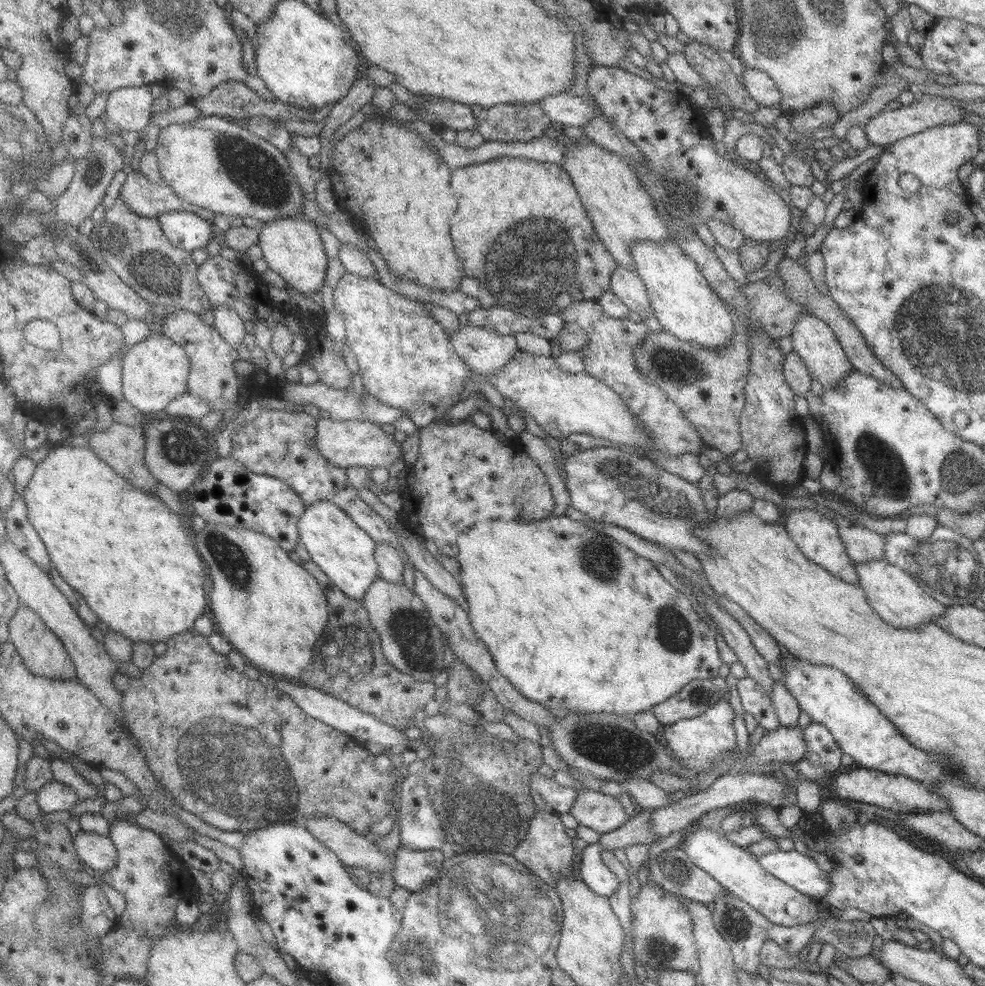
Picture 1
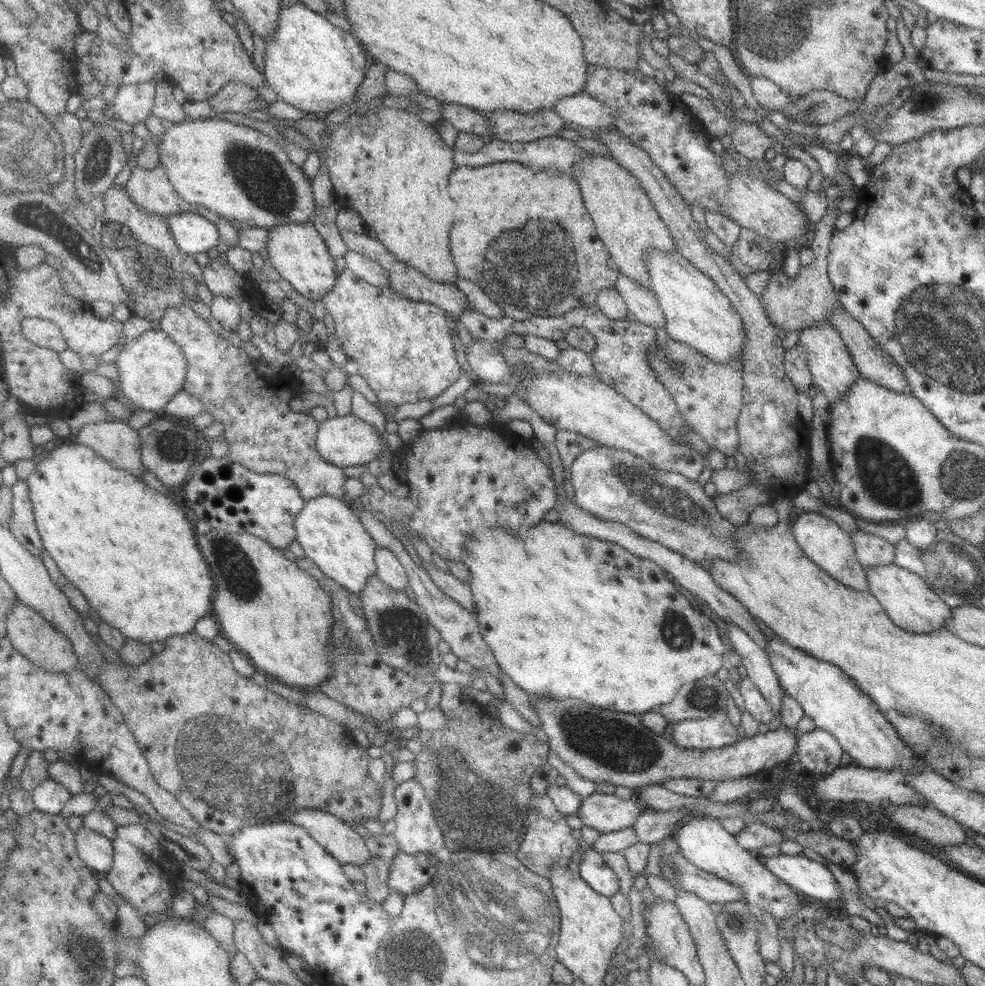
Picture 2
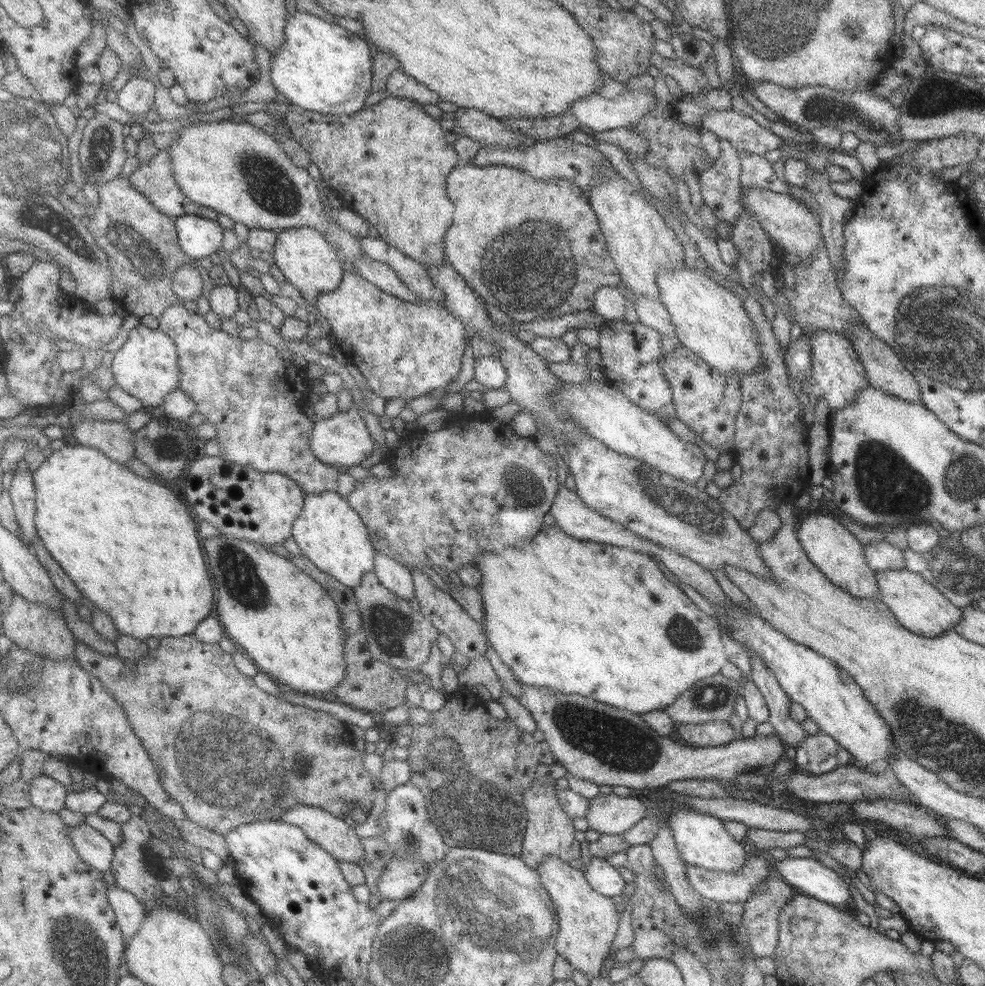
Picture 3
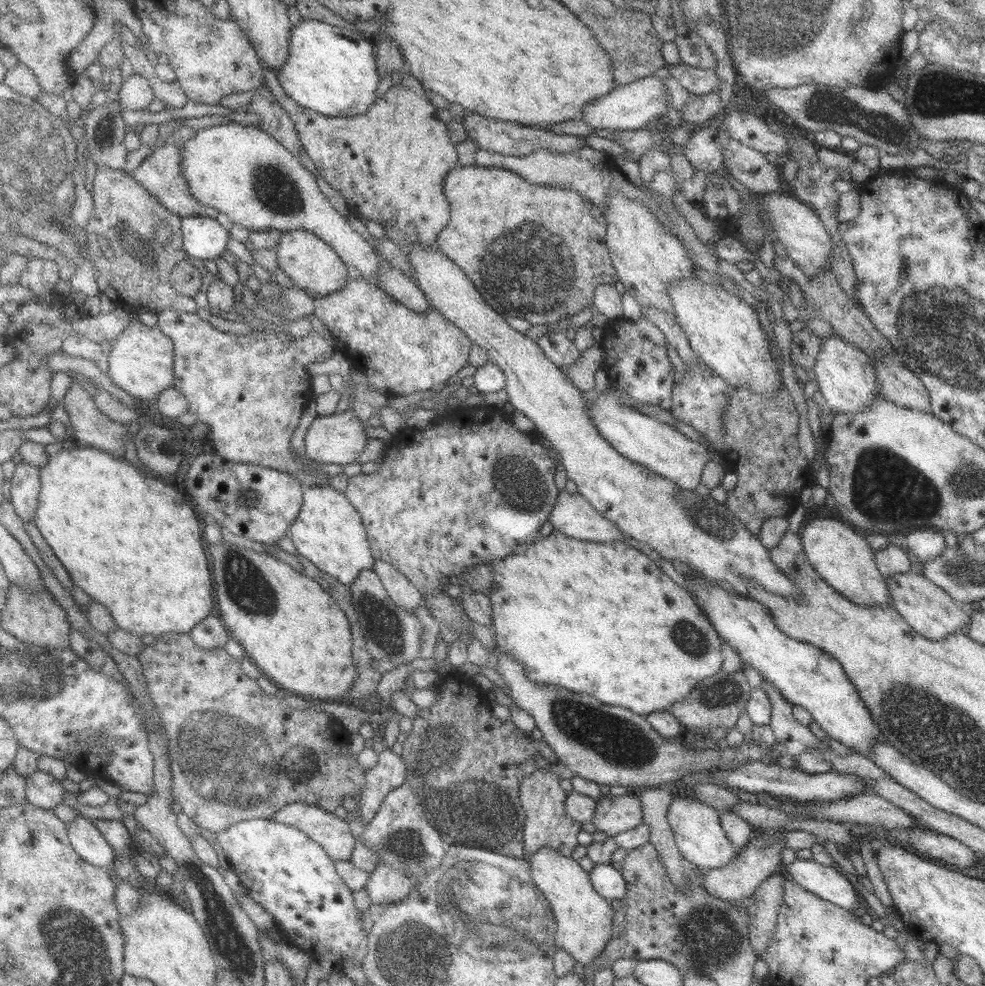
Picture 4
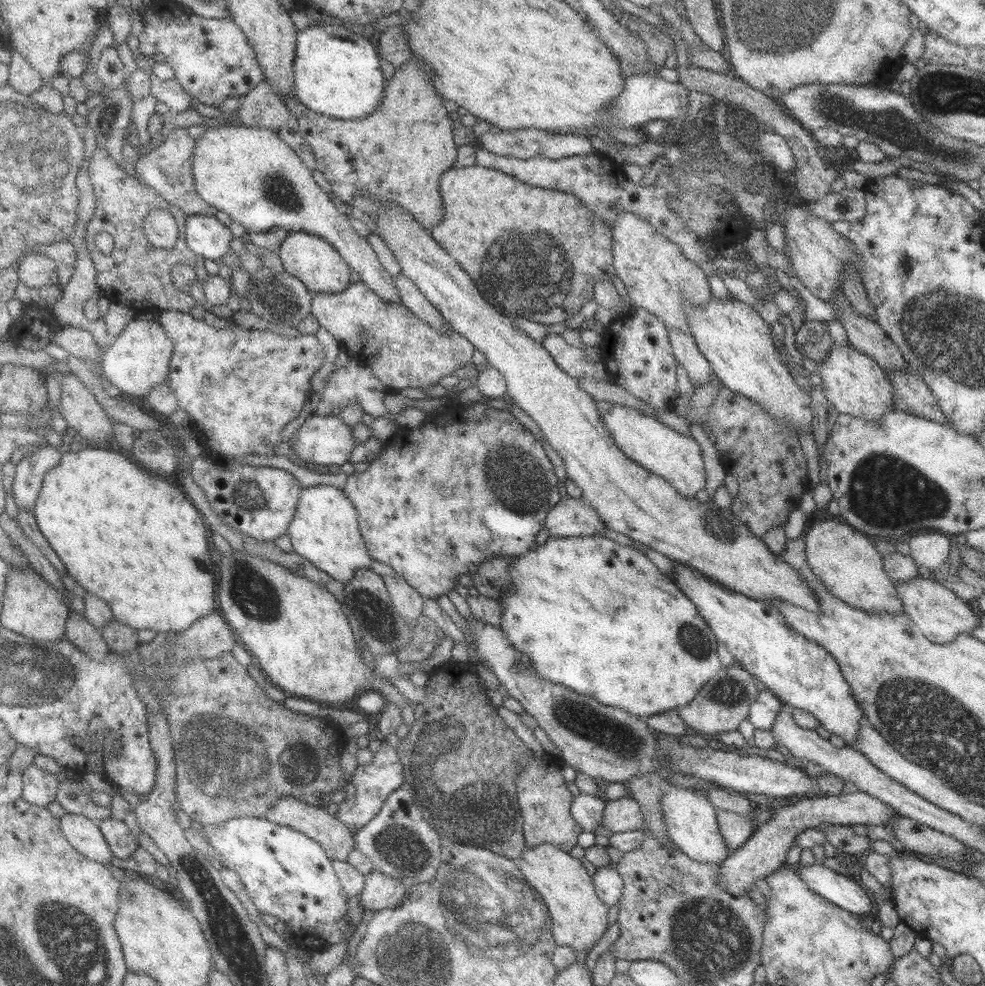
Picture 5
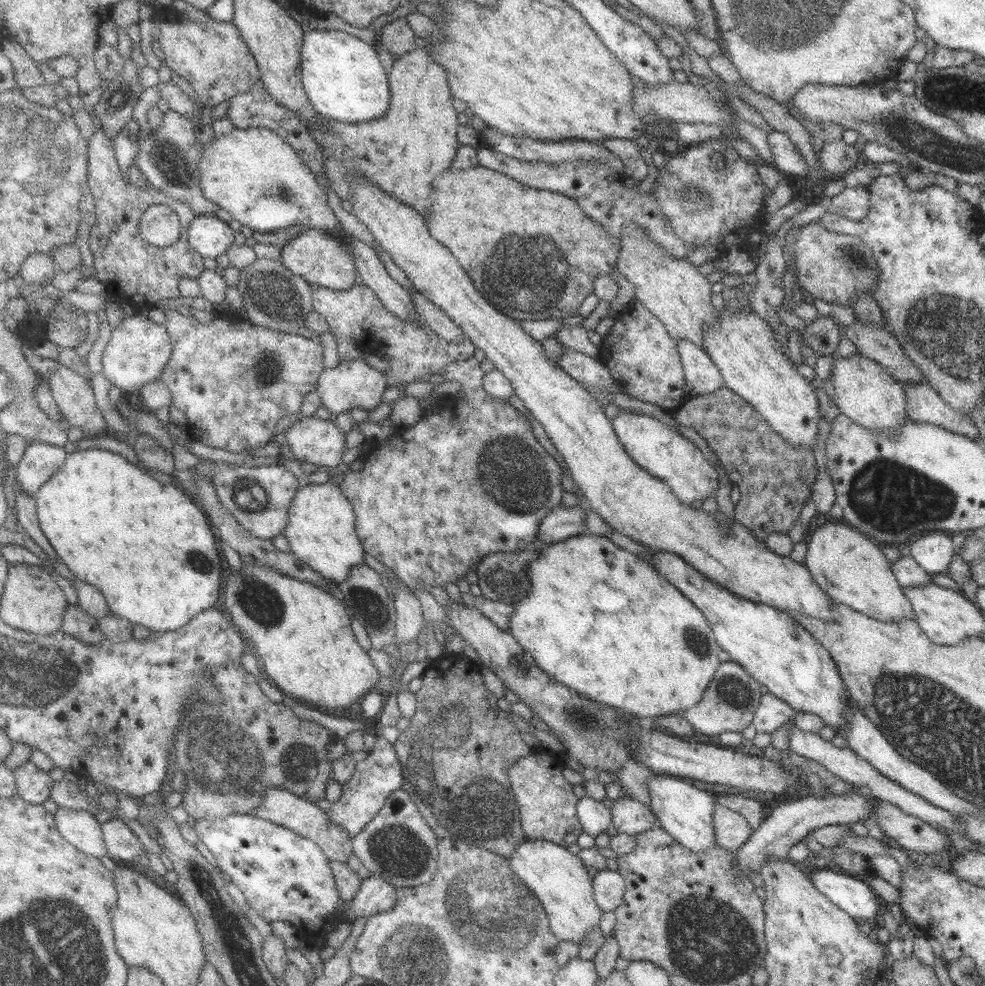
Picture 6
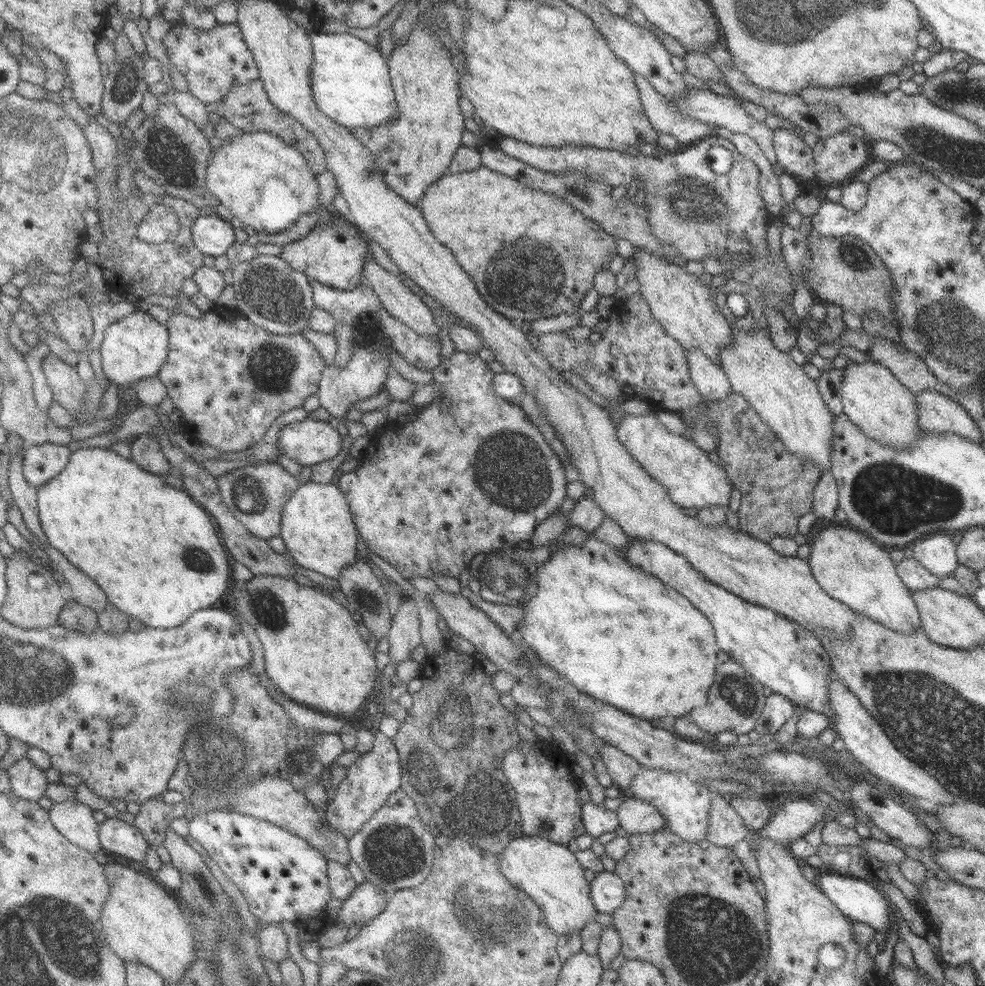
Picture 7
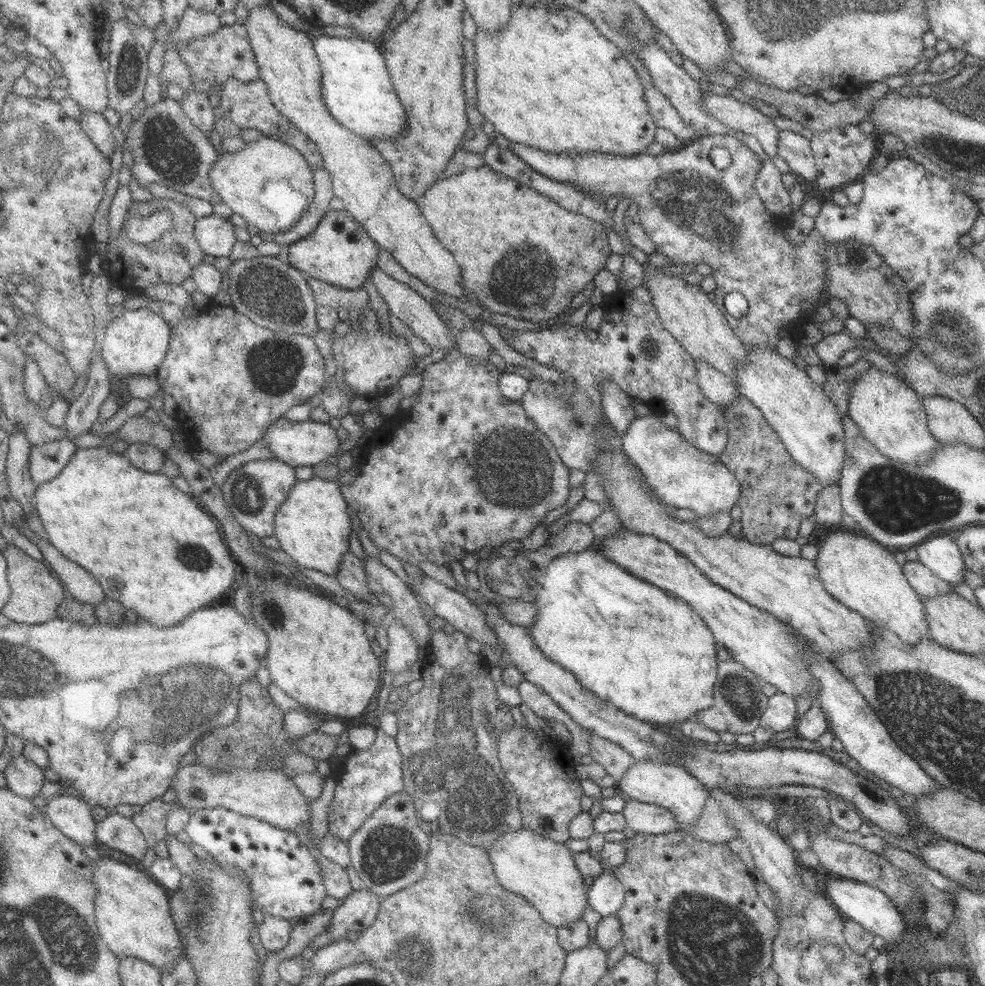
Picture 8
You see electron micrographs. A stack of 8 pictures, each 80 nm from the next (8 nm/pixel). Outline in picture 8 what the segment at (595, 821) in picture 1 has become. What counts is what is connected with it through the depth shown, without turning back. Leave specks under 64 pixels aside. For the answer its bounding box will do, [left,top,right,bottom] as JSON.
[621,799,678,834]

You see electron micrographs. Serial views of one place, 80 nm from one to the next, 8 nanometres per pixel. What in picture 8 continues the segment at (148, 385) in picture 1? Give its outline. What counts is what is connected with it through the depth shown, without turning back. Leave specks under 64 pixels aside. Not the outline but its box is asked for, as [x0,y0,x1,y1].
[102,307,173,380]

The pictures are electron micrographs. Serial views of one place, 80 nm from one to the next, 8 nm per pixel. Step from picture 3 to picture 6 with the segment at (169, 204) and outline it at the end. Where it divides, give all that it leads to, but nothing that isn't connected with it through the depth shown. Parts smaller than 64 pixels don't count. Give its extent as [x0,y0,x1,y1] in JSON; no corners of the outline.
[136,109,221,215]

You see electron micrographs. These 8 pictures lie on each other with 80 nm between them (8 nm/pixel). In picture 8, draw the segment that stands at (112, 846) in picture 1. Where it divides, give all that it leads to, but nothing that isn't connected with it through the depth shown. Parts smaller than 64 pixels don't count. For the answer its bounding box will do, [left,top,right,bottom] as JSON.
[46,794,99,848]

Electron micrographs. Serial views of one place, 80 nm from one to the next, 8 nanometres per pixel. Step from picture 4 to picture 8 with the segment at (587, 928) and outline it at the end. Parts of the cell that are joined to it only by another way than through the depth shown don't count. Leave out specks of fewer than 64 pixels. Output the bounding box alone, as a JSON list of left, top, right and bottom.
[488,828,589,929]

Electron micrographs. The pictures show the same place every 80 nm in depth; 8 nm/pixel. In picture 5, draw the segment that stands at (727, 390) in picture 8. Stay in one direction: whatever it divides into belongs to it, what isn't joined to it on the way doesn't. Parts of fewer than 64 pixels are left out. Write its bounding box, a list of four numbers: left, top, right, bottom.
[667,329,715,384]

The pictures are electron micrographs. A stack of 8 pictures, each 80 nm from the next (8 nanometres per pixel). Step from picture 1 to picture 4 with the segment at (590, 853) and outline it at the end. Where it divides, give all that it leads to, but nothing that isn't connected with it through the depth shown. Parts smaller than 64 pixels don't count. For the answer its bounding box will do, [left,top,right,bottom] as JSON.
[589,862,627,901]

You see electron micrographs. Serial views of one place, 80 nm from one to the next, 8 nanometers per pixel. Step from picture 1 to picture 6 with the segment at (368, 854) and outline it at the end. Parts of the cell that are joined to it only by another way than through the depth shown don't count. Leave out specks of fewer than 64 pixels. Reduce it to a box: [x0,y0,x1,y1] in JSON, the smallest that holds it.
[256,786,353,863]

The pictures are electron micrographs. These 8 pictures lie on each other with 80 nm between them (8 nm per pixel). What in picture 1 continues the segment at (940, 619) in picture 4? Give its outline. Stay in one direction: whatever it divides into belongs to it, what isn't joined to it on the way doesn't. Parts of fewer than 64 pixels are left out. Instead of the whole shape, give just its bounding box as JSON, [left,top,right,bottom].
[855,559,945,628]

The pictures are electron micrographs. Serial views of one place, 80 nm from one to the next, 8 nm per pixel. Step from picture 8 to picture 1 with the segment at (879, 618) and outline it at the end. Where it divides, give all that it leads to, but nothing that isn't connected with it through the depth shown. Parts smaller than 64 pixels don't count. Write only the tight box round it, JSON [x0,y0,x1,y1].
[782,508,858,586]

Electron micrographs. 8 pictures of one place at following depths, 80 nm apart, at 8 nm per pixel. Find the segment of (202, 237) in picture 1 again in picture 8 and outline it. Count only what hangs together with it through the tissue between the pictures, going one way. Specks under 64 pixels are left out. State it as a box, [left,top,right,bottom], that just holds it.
[197,215,238,257]

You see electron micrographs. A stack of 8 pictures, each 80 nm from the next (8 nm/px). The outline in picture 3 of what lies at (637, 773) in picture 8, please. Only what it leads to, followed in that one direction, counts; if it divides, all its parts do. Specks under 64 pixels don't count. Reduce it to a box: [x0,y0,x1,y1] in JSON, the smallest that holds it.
[667,807,747,873]

